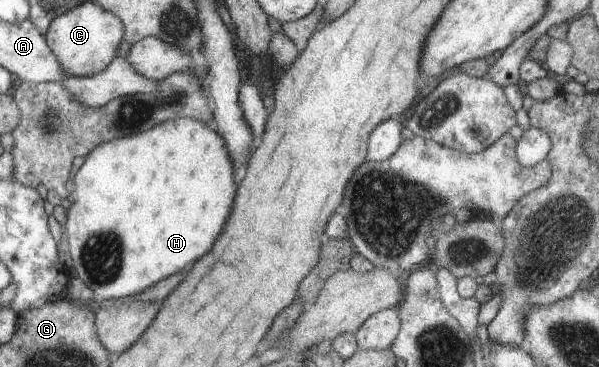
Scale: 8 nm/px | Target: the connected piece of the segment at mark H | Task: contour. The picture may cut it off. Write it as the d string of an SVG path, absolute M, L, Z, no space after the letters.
M181 118L164 121L163 124L157 124L155 128L147 131L101 144L87 155L84 165L73 180L75 184L74 197L71 207L68 209L67 221L63 225L69 253L74 261L72 270L87 287L91 288L99 301L113 301L132 296L143 292L144 289L151 288L152 285L159 284L166 277L185 271L191 261L195 263L205 253L209 253L211 245L217 241L217 237L225 229L225 223L235 207L236 193L239 191L239 187L235 185L235 169L224 137L214 128L213 124L207 124L200 119Z

